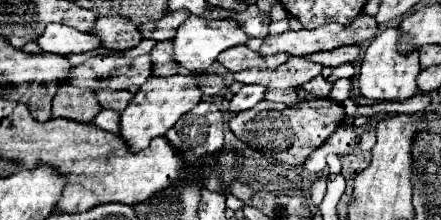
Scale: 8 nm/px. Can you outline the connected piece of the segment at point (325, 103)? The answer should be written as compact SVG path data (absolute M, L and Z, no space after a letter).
M262 100L258 106L234 114L228 126L234 132L234 136L240 138L252 150L258 150L290 166L300 166L306 162L312 150L326 142L326 138L342 124L344 118L344 108L334 100L304 100L292 108Z

